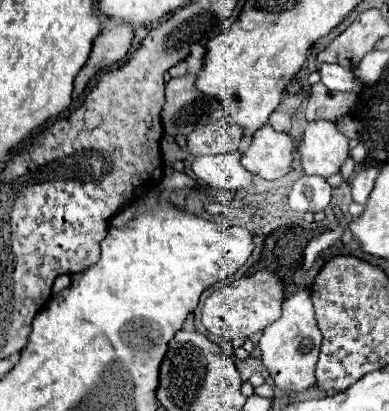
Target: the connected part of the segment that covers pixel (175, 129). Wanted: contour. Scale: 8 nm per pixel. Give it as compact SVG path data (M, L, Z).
M194 74L170 78L166 84L166 100L162 106L162 126L170 136L188 136L198 124L214 124L228 116L226 108L210 96L198 94Z

